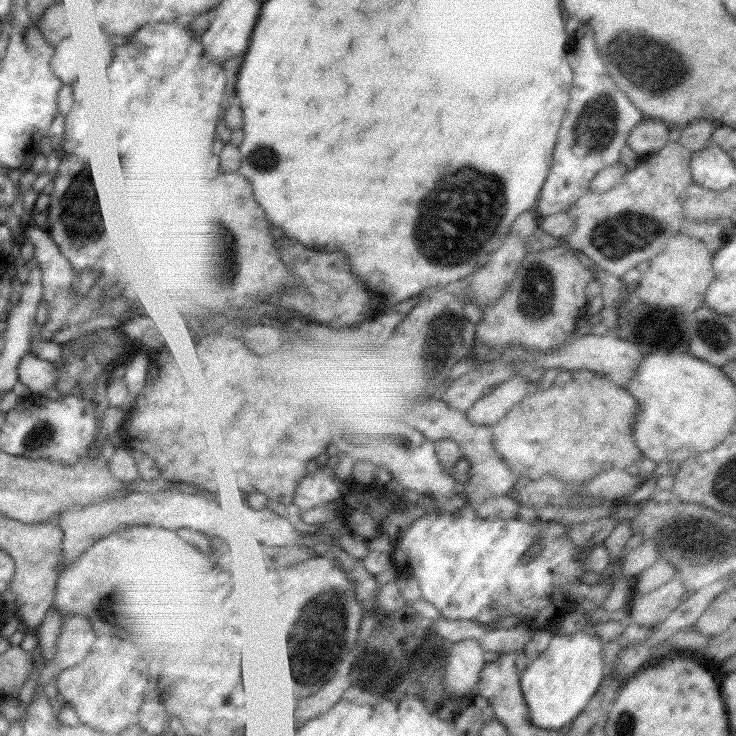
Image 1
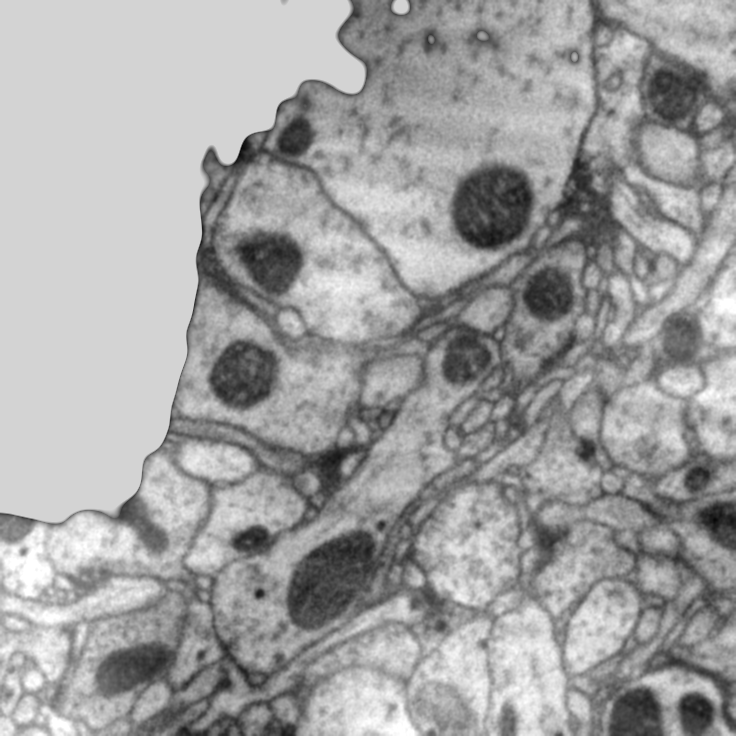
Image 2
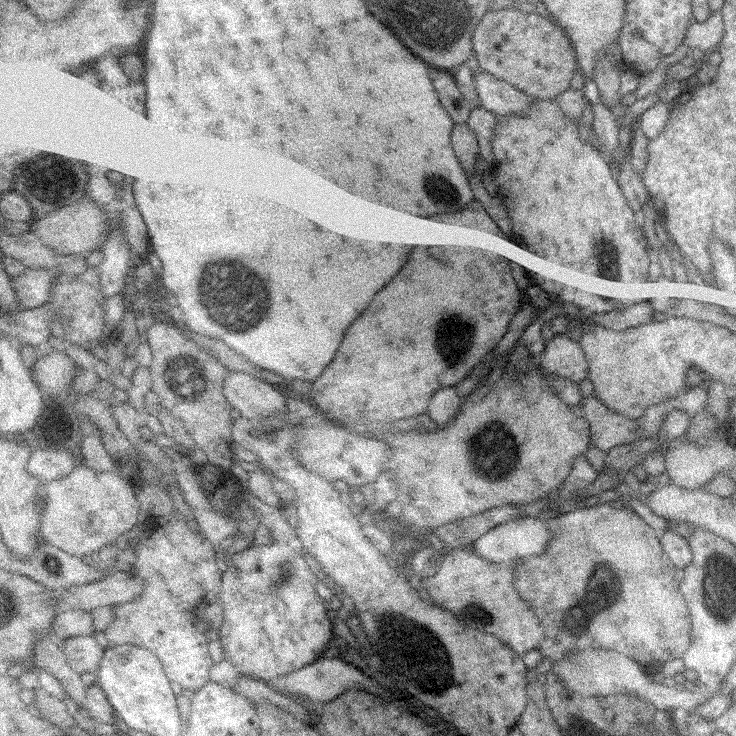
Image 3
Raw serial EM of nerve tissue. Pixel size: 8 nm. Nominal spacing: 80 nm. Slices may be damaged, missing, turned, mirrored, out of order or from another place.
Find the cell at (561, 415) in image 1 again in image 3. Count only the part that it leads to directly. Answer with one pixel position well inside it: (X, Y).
(88, 510)

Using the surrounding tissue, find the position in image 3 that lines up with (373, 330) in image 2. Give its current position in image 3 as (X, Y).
(357, 407)

